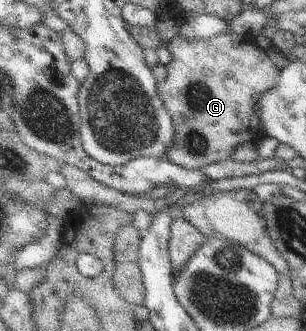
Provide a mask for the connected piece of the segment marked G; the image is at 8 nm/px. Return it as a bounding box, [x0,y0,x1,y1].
[160,33,283,170]

